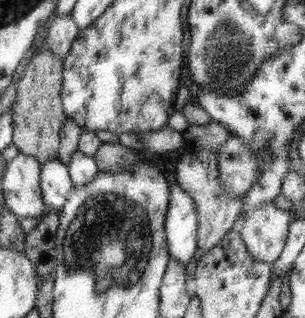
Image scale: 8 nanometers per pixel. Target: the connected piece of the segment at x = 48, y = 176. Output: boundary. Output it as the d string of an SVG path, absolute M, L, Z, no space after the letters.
M58 158L46 161L41 167L40 186L48 210L60 210L74 188L68 167Z

